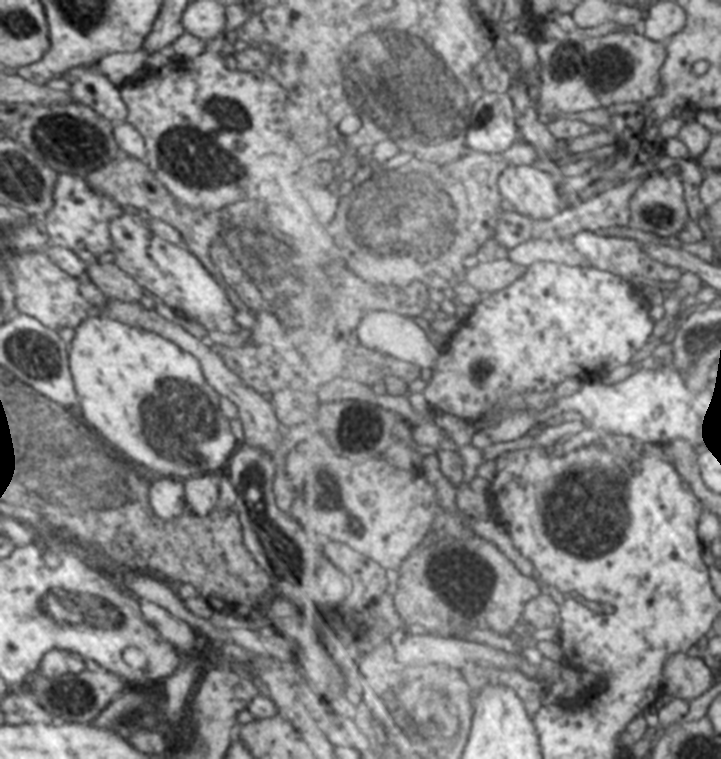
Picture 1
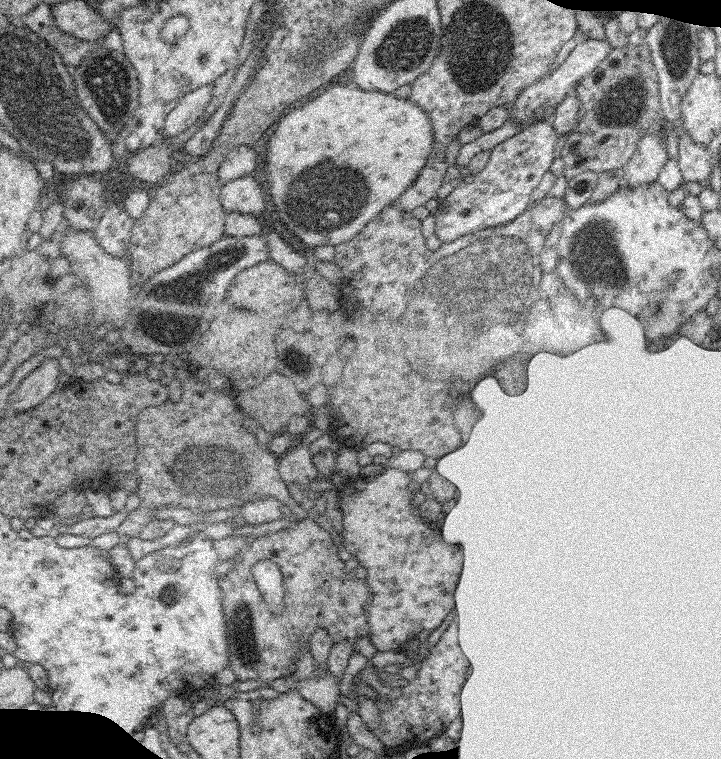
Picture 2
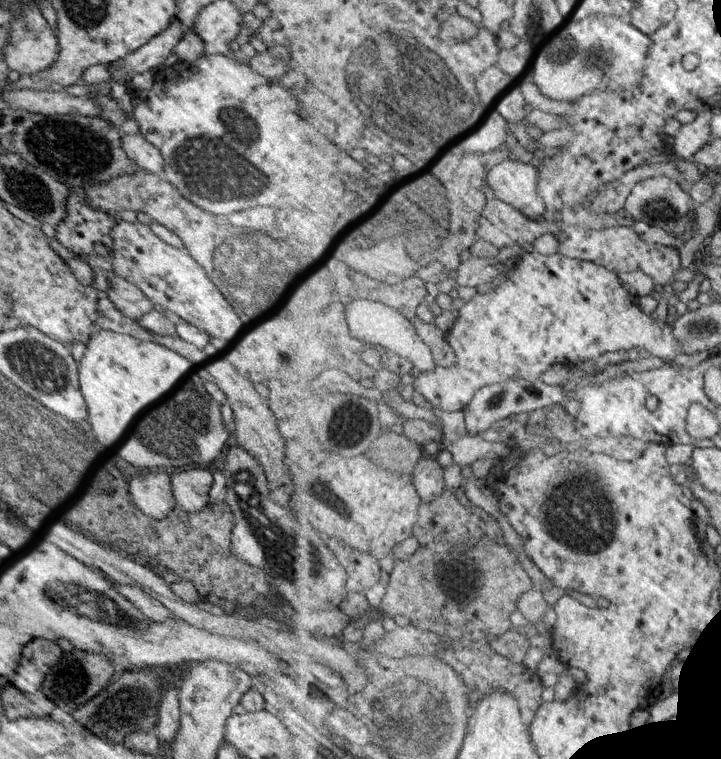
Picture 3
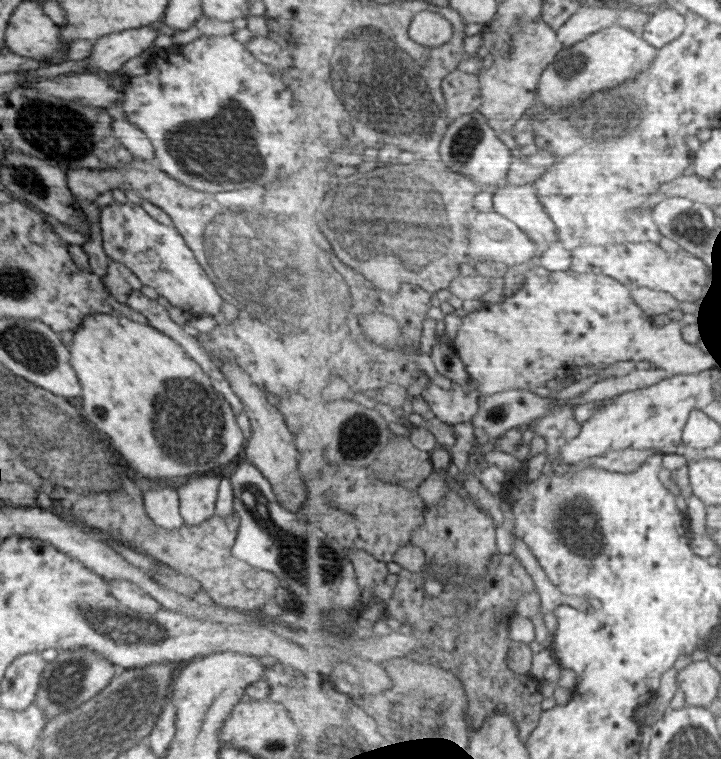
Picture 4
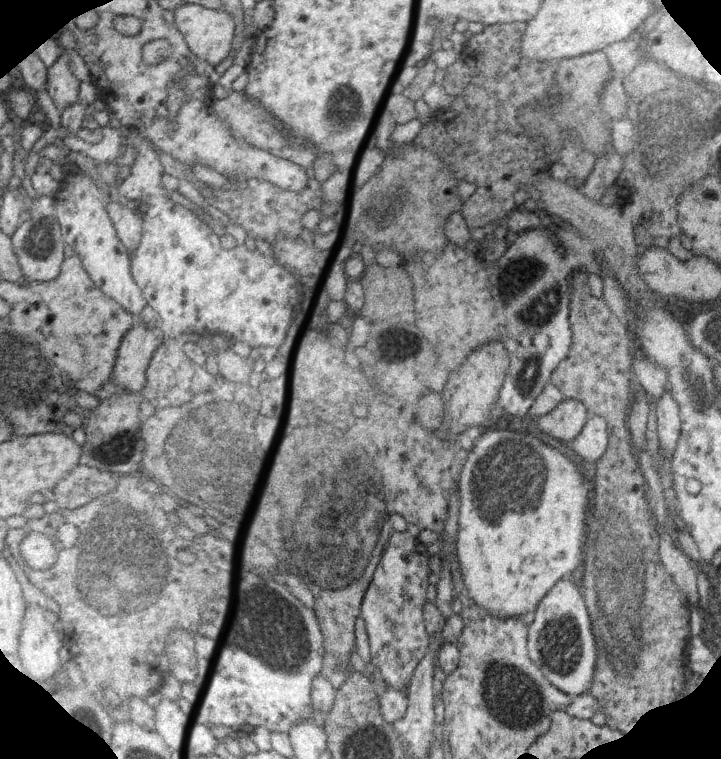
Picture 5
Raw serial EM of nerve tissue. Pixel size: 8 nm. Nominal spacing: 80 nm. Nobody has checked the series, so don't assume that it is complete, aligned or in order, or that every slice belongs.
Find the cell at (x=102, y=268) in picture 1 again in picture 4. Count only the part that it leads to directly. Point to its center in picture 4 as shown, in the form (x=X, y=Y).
(x=119, y=279)

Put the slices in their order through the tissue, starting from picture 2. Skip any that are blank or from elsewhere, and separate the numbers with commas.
2, 5, 4, 3, 1

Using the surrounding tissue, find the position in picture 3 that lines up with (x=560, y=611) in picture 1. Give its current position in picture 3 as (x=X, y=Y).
(x=556, y=608)

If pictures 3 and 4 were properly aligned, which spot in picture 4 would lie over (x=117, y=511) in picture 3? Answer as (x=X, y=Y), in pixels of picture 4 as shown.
(x=132, y=515)

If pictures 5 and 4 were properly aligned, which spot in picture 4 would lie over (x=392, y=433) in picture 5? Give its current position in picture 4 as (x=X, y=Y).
(x=296, y=374)

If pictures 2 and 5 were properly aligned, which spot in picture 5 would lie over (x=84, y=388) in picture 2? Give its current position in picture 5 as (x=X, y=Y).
(x=537, y=171)

